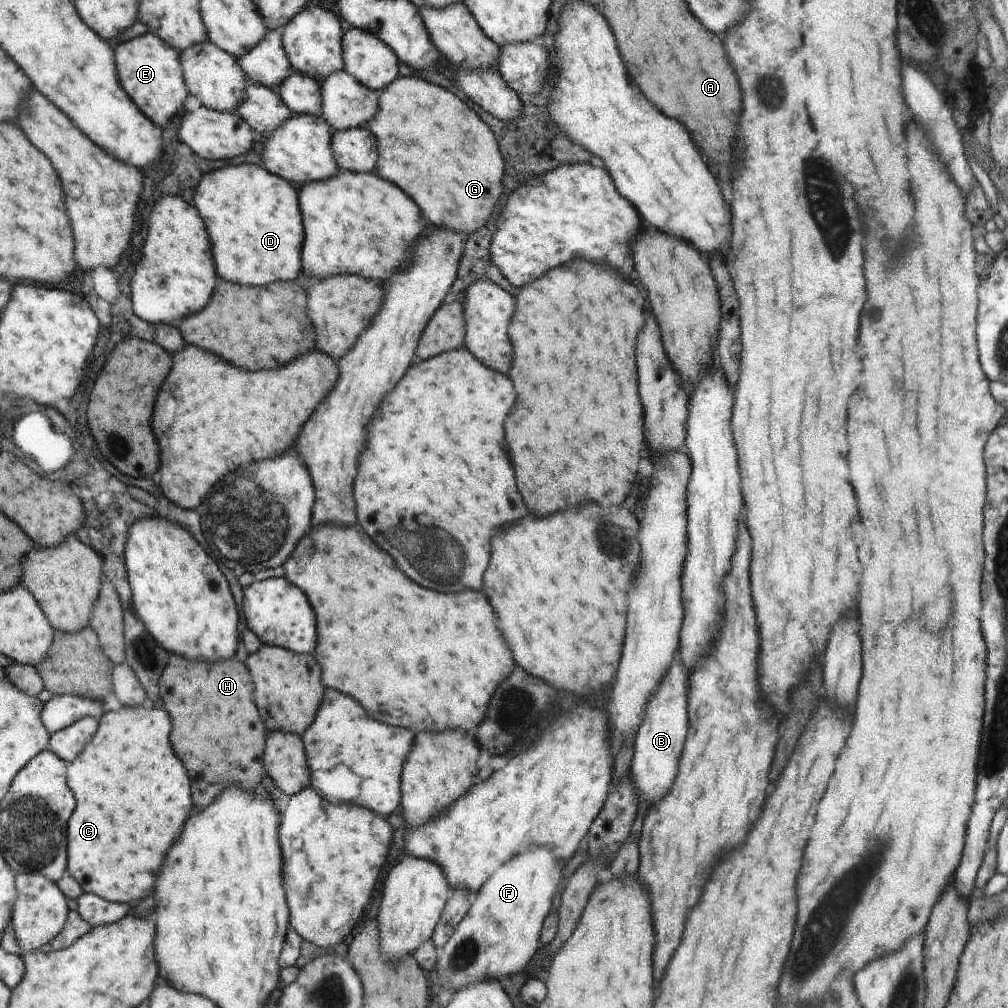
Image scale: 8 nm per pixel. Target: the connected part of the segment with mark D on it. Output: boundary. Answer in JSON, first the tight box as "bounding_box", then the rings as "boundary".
{"bounding_box":[192,164,303,287],"boundary":[[[255,164],[225,166],[200,176],[192,204],[207,226],[218,278],[263,287],[276,281],[296,281],[302,276],[303,220],[298,194],[286,179]]]}

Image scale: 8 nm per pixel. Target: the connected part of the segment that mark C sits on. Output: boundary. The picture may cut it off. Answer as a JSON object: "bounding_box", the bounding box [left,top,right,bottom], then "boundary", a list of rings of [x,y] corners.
{"bounding_box":[67,705,190,904],"boundary":[[[123,705],[118,710],[104,712],[99,722],[100,728],[96,729],[84,752],[69,764],[68,779],[70,790],[74,790],[76,810],[68,820],[67,872],[84,892],[129,904],[154,890],[154,876],[164,862],[162,858],[180,838],[190,818],[190,778],[168,744],[172,724],[164,710]]]}

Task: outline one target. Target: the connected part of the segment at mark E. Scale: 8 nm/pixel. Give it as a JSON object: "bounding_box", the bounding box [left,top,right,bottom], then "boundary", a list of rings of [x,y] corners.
{"bounding_box":[114,32,190,127],"boundary":[[[150,32],[122,42],[114,50],[123,89],[143,114],[159,127],[166,127],[170,119],[184,108],[184,101],[190,94],[178,50]]]}

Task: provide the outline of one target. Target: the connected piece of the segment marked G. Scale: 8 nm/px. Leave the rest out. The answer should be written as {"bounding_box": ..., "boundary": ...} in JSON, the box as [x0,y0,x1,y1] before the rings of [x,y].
{"bounding_box":[367,78,504,235],"boundary":[[[398,78],[379,94],[379,113],[367,126],[379,144],[374,173],[402,186],[426,210],[426,218],[434,226],[463,235],[482,228],[502,194],[504,176],[504,162],[492,130],[453,91],[430,86],[421,78]]]}

